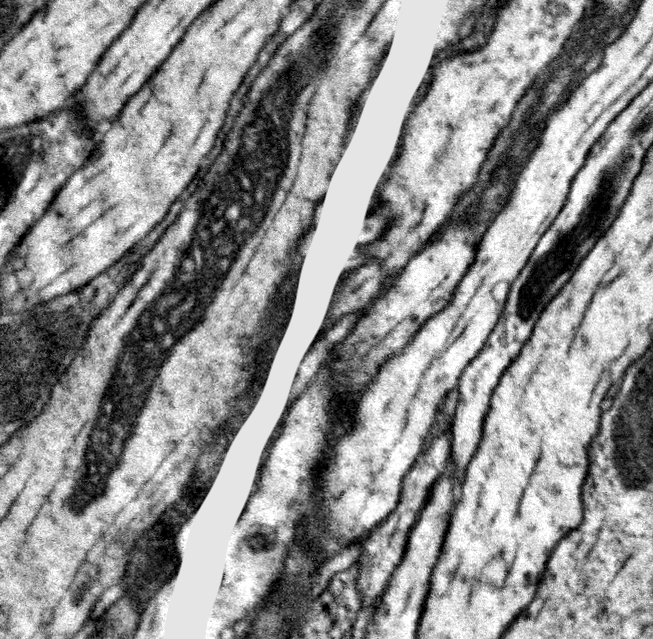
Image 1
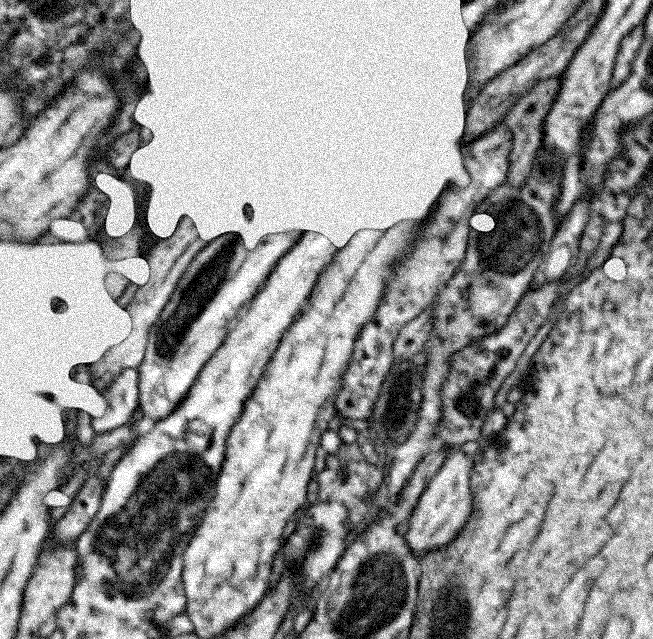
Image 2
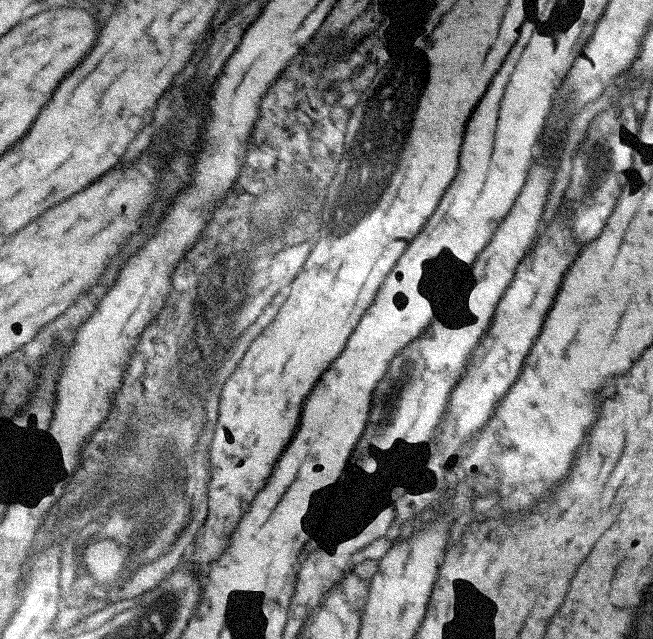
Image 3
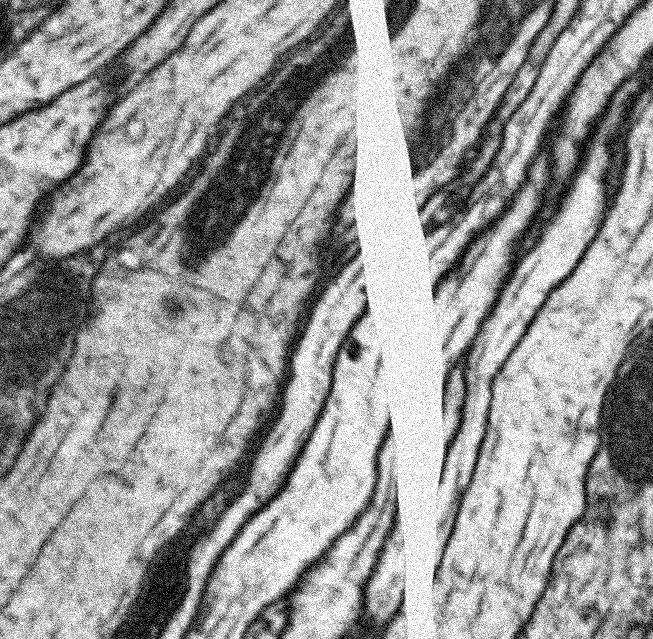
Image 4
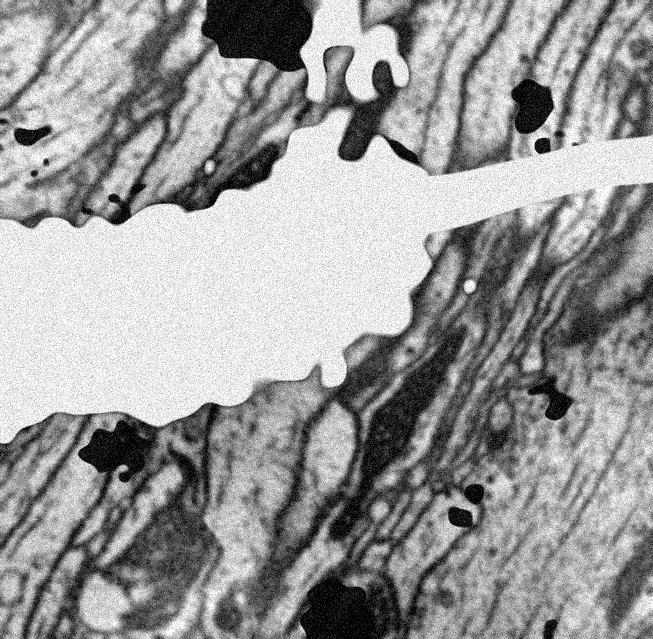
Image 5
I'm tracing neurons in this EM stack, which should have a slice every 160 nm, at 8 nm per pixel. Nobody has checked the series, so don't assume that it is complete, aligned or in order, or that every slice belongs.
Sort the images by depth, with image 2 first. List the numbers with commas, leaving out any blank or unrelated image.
2, 5, 3, 1, 4

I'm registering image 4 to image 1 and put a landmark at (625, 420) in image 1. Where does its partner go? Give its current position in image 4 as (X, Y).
(639, 389)

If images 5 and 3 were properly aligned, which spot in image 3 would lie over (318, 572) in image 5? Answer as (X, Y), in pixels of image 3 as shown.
(311, 558)

